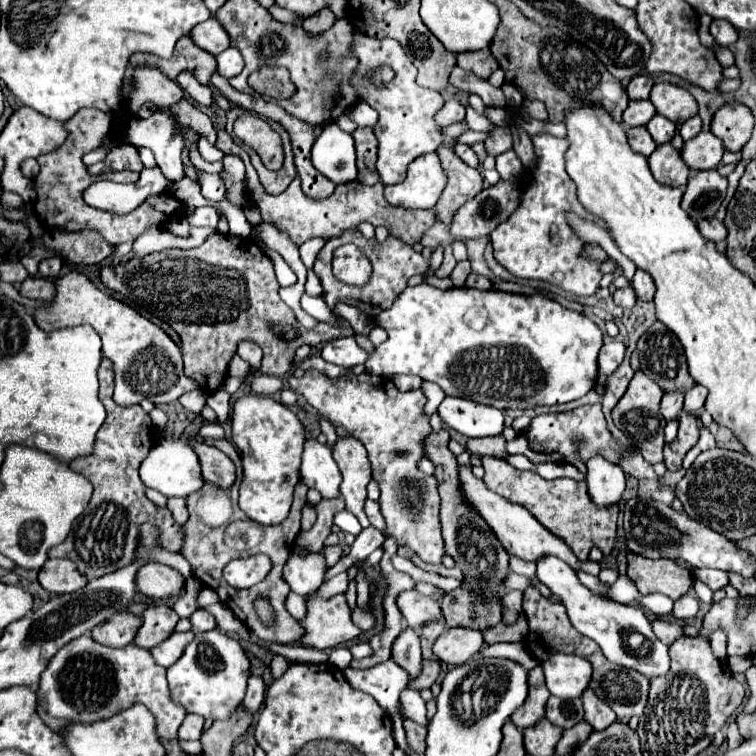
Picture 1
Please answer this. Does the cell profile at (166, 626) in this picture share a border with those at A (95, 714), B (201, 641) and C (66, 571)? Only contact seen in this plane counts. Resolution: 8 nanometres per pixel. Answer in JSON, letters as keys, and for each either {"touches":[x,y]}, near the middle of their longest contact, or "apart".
{"A":{"touches":[141,647]},"B":"apart","C":"apart"}

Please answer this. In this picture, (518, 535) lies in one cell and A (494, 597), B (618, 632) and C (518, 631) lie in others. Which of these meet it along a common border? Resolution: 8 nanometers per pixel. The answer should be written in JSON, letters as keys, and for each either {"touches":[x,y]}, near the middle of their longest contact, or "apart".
{"A":{"touches":[480,514]},"B":{"touches":[559,558]},"C":"apart"}

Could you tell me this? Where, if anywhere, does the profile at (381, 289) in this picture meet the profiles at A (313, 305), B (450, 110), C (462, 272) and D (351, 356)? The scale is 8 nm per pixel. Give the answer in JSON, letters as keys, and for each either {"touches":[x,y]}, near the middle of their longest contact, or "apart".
{"A":{"touches":[325,302]},"B":"apart","C":"apart","D":"apart"}

